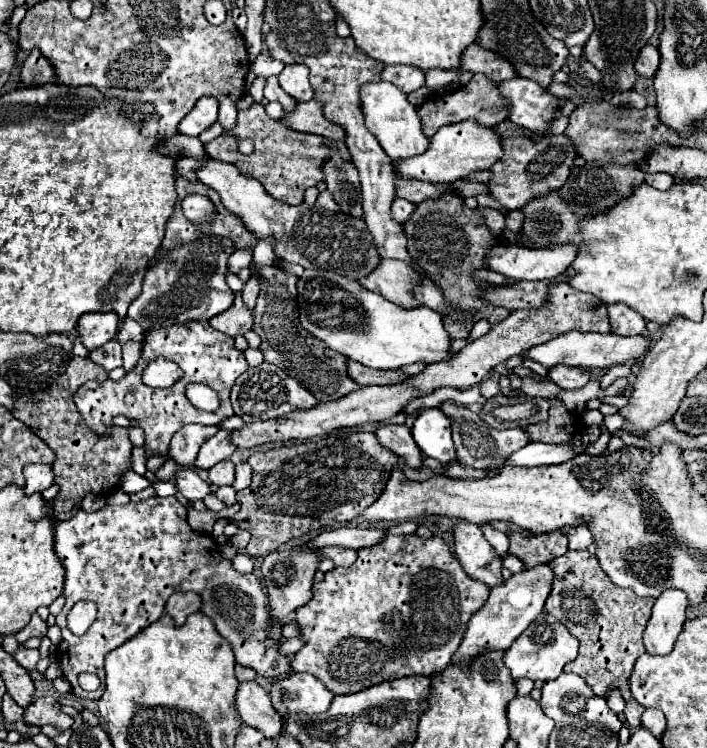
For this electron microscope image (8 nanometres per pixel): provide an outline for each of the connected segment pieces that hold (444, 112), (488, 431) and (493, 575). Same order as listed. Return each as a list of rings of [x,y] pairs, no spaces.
[[[476,74],[466,86],[460,86],[454,92],[448,94],[434,94],[430,96],[418,110],[422,110],[422,132],[432,138],[436,134],[436,130],[440,126],[446,124],[456,124],[456,122],[464,122],[464,120],[474,120],[482,126],[496,126],[502,120],[508,118],[508,110],[496,90],[496,86],[484,76],[484,74]]]
[[[444,402],[440,406],[440,410],[444,410],[450,416],[450,420],[452,420],[452,434],[454,434],[454,444],[456,444],[458,460],[462,464],[472,466],[472,468],[488,468],[488,466],[500,468],[502,462],[512,452],[524,448],[530,442],[530,438],[526,436],[526,432],[522,428],[506,428],[506,430],[490,428],[478,414],[470,412],[466,406],[458,406],[454,402]]]
[[[458,520],[452,534],[454,554],[460,560],[466,574],[470,574],[476,580],[482,580],[490,588],[504,582],[500,572],[502,562],[498,562],[496,550],[490,546],[490,542],[484,538],[482,530],[476,524],[470,524],[468,520]]]

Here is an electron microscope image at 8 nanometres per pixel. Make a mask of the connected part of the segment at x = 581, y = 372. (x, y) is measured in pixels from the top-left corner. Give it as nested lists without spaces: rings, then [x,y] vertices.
[[[558,364],[554,368],[550,368],[548,372],[550,380],[560,386],[562,390],[576,390],[576,388],[582,388],[588,384],[590,380],[590,372],[584,370],[584,368],[578,368],[578,366],[564,366],[564,364]]]

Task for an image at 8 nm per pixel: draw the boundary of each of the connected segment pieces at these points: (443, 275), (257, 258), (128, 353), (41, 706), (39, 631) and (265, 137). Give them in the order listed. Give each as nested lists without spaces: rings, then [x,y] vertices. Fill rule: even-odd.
[[[444,192],[442,198],[438,200],[424,200],[422,204],[418,204],[410,220],[404,224],[404,228],[408,234],[410,256],[424,268],[428,276],[432,276],[436,284],[440,284],[444,296],[452,304],[460,306],[462,310],[474,312],[472,322],[458,322],[452,318],[444,318],[444,328],[450,334],[450,338],[468,338],[472,324],[480,318],[486,318],[490,324],[498,324],[510,314],[510,310],[506,308],[480,302],[480,284],[474,282],[472,278],[472,272],[476,268],[486,268],[482,260],[488,254],[488,250],[496,244],[502,244],[502,238],[494,238],[490,234],[480,210],[470,210],[464,206],[458,194]]]
[[[266,236],[266,240],[260,240],[254,248],[254,266],[260,268],[264,264],[274,264],[274,236]]]
[[[126,342],[124,344],[124,370],[130,372],[134,368],[134,364],[138,362],[138,356],[142,356],[142,344],[136,342]]]
[[[44,696],[44,698],[36,698],[26,710],[24,710],[24,722],[34,724],[34,726],[44,726],[44,724],[52,724],[60,730],[66,730],[72,726],[72,718],[68,714],[64,714],[56,702],[56,698],[52,696]]]
[[[34,614],[32,616],[32,620],[28,622],[28,626],[26,628],[22,628],[18,634],[16,634],[16,640],[18,640],[18,644],[24,644],[28,638],[32,638],[32,636],[36,636],[36,638],[42,638],[44,634],[46,634],[46,622],[38,616],[38,614]]]
[[[252,104],[246,110],[240,110],[238,116],[238,126],[218,138],[214,138],[212,142],[204,144],[206,152],[210,158],[214,160],[222,160],[222,162],[232,162],[240,168],[242,174],[256,178],[270,196],[274,196],[276,200],[282,200],[286,204],[302,204],[304,202],[304,190],[310,186],[316,186],[318,182],[324,180],[324,172],[322,172],[322,164],[324,160],[328,160],[332,156],[332,148],[338,148],[344,160],[350,160],[350,154],[344,146],[344,142],[332,142],[330,138],[322,138],[322,136],[314,136],[314,134],[304,134],[304,132],[296,132],[286,128],[280,120],[272,120],[262,104]],[[234,136],[238,138],[250,138],[254,142],[254,152],[244,156],[238,152],[238,140],[234,140]]]

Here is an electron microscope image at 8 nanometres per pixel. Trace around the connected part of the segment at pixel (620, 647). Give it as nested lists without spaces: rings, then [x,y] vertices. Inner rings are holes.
[[[568,550],[564,556],[552,560],[550,566],[556,574],[556,580],[544,608],[580,640],[580,654],[574,662],[564,666],[564,672],[582,676],[602,698],[606,698],[612,688],[618,688],[625,700],[624,714],[628,726],[632,730],[640,728],[640,716],[644,708],[632,698],[628,678],[636,658],[646,650],[642,644],[642,632],[650,618],[654,598],[640,598],[634,594],[634,590],[616,586],[602,570],[598,558],[588,550]]]

